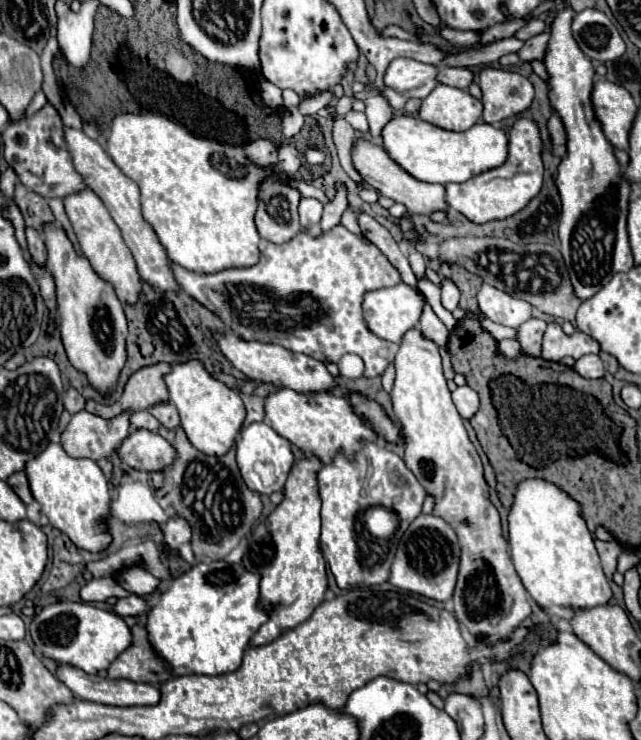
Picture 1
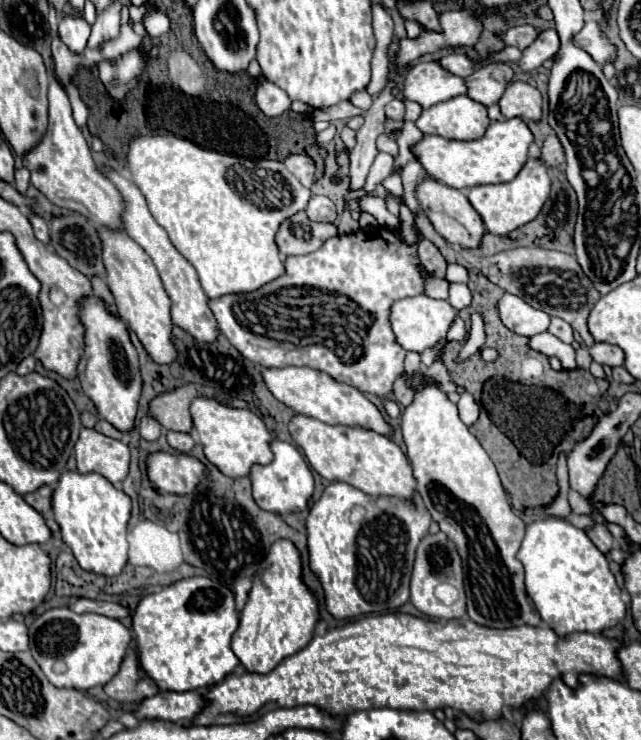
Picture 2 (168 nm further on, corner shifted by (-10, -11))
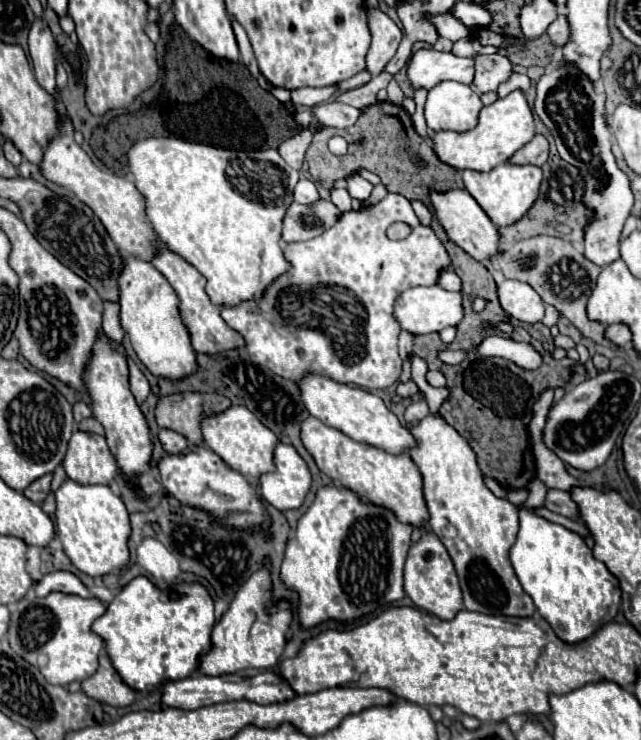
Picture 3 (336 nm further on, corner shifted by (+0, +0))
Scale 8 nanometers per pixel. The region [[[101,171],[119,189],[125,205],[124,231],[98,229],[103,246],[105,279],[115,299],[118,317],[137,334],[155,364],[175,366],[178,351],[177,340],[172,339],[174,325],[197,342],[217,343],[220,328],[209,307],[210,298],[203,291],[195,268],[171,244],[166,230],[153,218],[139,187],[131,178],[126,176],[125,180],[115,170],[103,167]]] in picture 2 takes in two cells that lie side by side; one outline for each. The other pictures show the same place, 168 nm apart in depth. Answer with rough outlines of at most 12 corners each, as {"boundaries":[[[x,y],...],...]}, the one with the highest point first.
{"boundaries":[[[131,178],[119,189],[124,231],[151,257],[171,317],[197,342],[220,328],[195,268],[171,244]],[[98,231],[118,317],[155,364],[175,366],[172,303],[126,231]]]}

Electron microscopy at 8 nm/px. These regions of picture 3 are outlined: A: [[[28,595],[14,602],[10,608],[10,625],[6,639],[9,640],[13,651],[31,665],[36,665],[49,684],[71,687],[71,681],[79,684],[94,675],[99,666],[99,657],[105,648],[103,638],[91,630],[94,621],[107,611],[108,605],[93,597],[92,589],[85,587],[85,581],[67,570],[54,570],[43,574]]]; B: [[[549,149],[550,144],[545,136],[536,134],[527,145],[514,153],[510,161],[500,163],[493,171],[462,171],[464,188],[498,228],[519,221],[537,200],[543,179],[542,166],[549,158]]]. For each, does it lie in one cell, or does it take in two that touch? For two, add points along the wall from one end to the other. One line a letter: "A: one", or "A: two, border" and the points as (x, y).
A: two, border (33, 591), (37, 596), (46, 596), (51, 592), (58, 591), (83, 598), (93, 597)
B: two, border (509, 162), (535, 164), (541, 168)

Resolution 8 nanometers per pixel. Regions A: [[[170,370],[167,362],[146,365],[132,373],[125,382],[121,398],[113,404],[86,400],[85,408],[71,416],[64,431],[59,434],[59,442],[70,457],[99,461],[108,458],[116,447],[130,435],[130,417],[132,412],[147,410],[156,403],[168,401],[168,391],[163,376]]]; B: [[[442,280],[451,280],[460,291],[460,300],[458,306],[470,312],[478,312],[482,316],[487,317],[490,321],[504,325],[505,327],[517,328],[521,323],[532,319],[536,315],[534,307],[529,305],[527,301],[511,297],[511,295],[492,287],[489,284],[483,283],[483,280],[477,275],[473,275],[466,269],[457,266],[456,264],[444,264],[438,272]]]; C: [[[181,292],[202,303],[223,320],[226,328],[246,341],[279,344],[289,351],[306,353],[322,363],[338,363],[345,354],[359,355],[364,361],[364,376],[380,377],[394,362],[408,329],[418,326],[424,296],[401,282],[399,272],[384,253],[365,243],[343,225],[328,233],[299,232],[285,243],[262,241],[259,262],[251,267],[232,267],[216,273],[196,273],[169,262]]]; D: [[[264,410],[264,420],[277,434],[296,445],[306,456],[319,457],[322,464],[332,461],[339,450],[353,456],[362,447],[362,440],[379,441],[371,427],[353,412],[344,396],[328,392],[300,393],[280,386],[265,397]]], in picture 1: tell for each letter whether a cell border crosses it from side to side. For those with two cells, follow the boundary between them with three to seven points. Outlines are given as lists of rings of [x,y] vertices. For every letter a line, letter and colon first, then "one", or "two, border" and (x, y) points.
A: two, border (84, 408), (105, 418), (110, 418), (128, 409), (131, 412)
B: two, border (482, 282), (475, 296), (479, 312)
C: two, border (401, 282), (371, 289), (361, 301), (361, 316), (366, 326), (381, 338), (398, 344)
D: one

